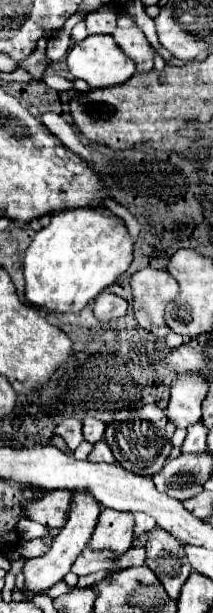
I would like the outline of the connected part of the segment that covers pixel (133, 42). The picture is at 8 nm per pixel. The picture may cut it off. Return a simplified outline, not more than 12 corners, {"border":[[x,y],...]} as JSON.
{"border":[[138,27],[116,29],[116,45],[136,63],[136,73],[152,69],[154,49]]}

